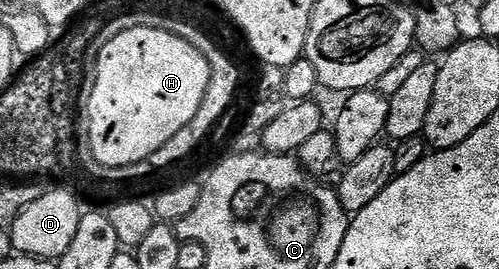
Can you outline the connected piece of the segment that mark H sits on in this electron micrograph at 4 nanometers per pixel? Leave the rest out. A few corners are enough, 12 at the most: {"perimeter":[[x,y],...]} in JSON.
{"perimeter":[[155,27],[115,35],[87,93],[107,167],[147,161],[203,103],[207,59]]}

